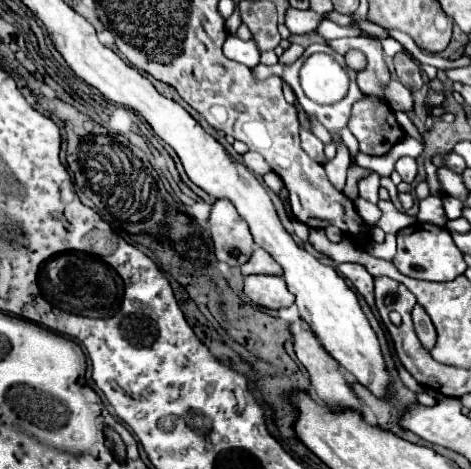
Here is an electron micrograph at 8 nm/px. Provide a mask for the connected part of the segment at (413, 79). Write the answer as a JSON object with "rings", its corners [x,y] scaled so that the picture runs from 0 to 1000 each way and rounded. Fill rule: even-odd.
{"rings":[[[843,115],[839,119],[839,154],[843,166],[868,188],[868,192],[890,192],[898,183],[898,162],[894,149],[885,145],[885,136],[864,124],[860,115]]]}

